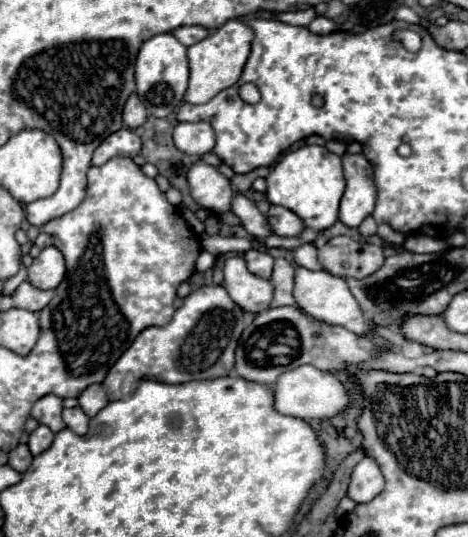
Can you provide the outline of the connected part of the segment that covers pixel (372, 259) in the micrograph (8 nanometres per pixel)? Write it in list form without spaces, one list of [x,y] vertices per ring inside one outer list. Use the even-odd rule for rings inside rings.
[[[335,237],[319,249],[319,263],[335,277],[365,279],[385,263],[385,255],[383,247]]]

